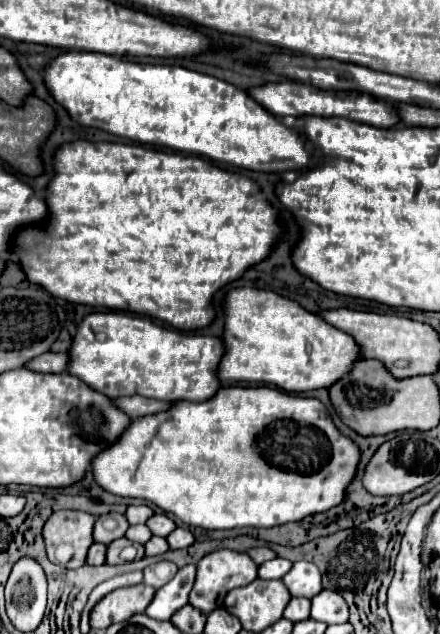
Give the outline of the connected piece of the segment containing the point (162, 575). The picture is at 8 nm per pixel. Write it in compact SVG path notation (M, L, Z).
M158 561L144 569L144 583L154 589L160 589L164 583L168 583L176 575L176 571L178 571L178 567L174 563Z

